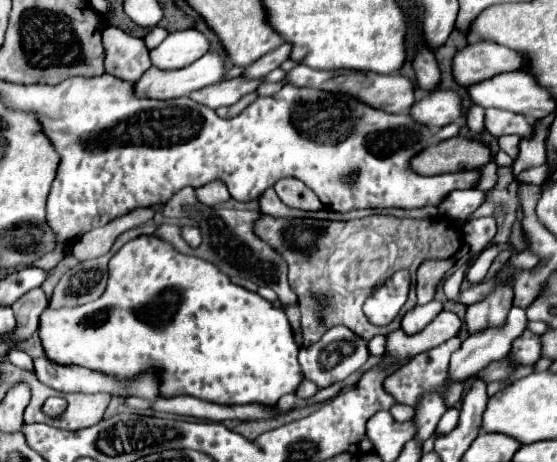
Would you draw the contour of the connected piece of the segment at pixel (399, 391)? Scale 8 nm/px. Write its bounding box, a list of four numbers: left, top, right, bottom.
[383,338,461,406]

